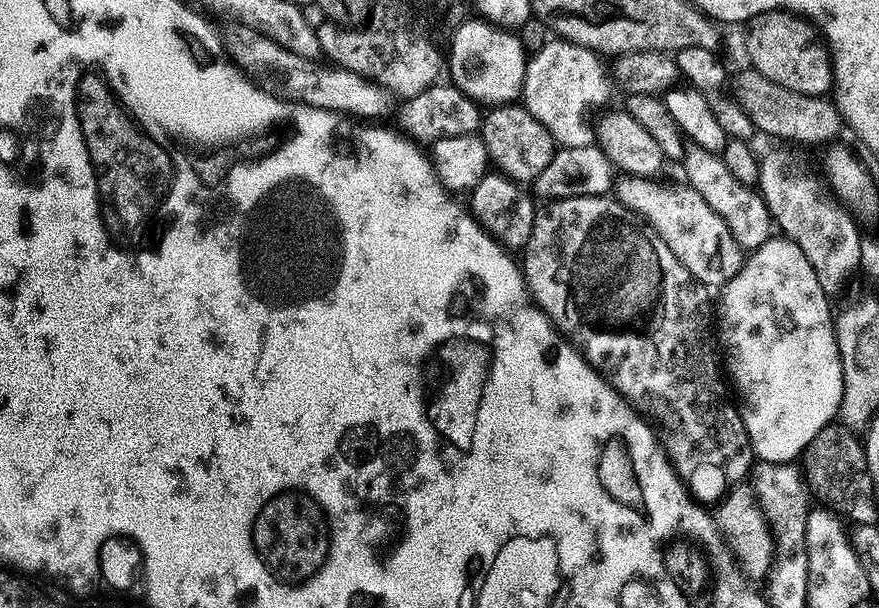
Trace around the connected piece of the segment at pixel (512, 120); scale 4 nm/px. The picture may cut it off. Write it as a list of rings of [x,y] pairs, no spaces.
[[[519,103],[502,104],[493,107],[489,112],[492,113],[489,116],[487,113],[482,120],[483,148],[489,151],[489,161],[503,175],[514,181],[534,182],[538,174],[542,174],[542,170],[550,166],[558,147],[557,143],[542,123]]]

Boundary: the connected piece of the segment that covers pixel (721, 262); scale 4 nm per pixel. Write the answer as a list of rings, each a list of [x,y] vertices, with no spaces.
[[[621,175],[616,184],[615,199],[640,218],[643,218],[657,234],[674,250],[674,258],[690,270],[690,274],[705,286],[723,286],[740,273],[746,261],[745,249],[738,246],[738,242],[730,234],[726,222],[710,210],[710,206],[694,189],[667,188],[659,184],[656,178],[647,180],[637,176]]]

